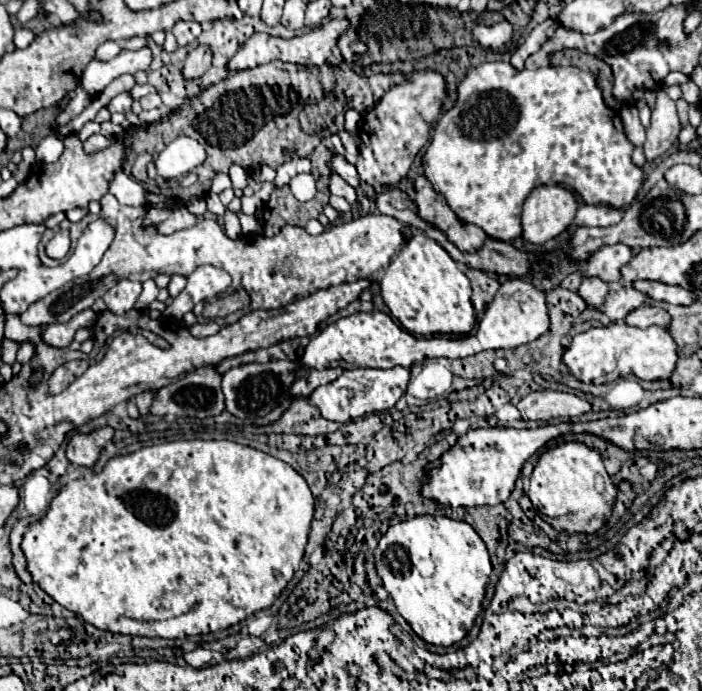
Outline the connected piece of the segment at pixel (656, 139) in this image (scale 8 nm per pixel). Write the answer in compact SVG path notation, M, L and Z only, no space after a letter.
M656 91L656 107L652 109L650 127L646 129L646 143L644 153L648 161L654 161L656 157L664 155L678 139L680 133L680 121L676 103L666 95L666 91Z

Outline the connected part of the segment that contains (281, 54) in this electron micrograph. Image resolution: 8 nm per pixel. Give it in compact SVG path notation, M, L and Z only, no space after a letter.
M335 18L318 28L312 29L310 33L304 33L304 35L292 37L292 39L272 37L272 35L268 35L268 33L254 33L246 43L240 45L240 51L228 61L228 71L258 67L258 65L270 63L270 61L274 61L274 59L306 66L321 66L328 61L332 55L332 48L337 44L339 37L349 26L349 21L346 18Z

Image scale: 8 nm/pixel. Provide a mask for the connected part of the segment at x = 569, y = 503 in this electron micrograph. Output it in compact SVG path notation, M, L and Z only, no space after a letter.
M570 441L546 449L532 471L528 497L536 513L558 531L566 533L594 533L598 531L616 501L616 487L606 473L604 461L592 447Z

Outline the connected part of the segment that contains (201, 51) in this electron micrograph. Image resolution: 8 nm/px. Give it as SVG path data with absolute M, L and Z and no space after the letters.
M198 45L188 53L188 59L184 63L184 79L198 79L206 73L206 69L212 63L212 51L208 45Z

